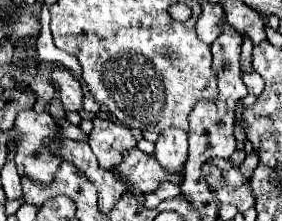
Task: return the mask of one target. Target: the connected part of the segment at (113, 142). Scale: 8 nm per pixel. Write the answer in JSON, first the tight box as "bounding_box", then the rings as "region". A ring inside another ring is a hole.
{"bounding_box":[88,117,136,169],"region":[[[92,117],[92,123],[94,129],[88,137],[88,145],[98,157],[98,165],[102,169],[110,169],[122,161],[122,151],[136,145],[136,139],[126,127],[108,119]]]}

